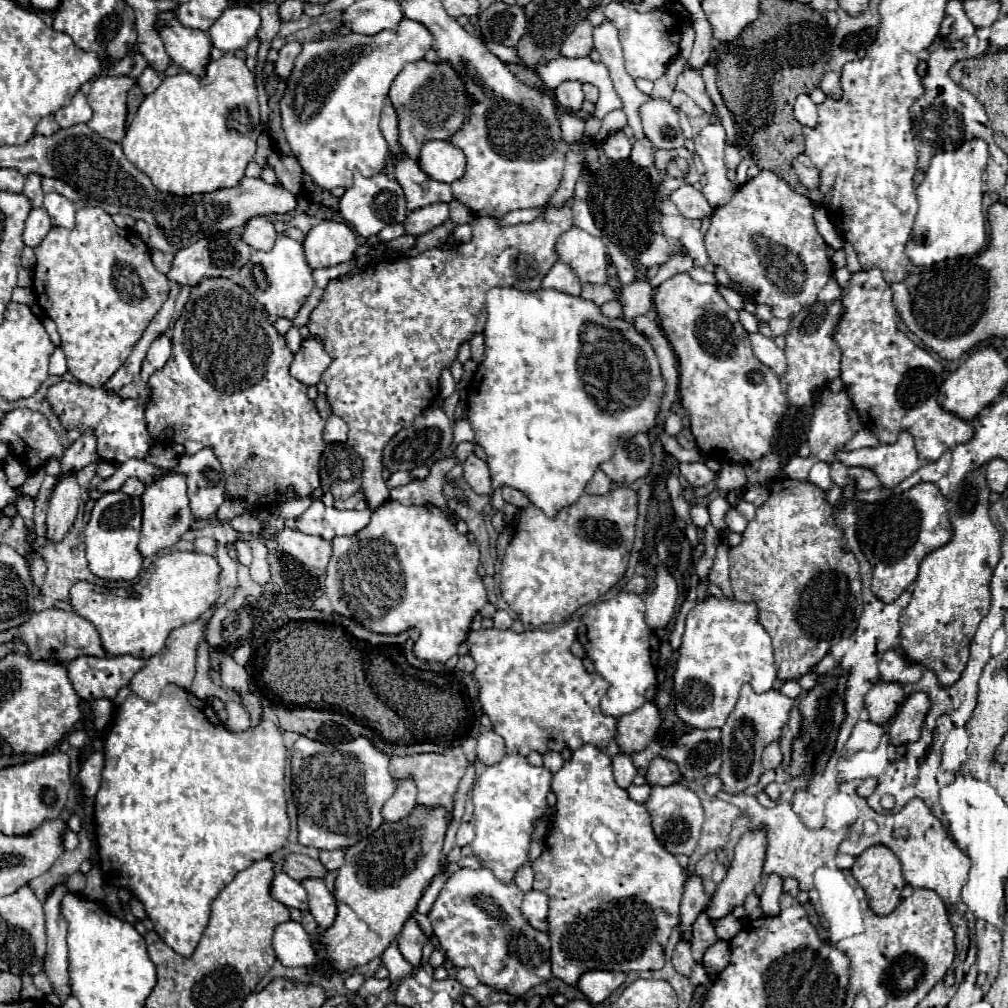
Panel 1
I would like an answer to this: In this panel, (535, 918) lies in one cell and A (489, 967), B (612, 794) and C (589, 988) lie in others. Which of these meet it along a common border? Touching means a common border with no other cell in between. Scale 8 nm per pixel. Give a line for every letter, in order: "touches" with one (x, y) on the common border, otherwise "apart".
A: touches (527, 919)
B: touches (548, 905)
C: apart

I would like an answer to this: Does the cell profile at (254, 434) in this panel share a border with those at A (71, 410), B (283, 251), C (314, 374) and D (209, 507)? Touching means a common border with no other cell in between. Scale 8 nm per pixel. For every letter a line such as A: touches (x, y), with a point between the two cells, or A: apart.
A: touches (146, 427)
B: touches (253, 296)
C: touches (293, 376)
D: touches (219, 463)

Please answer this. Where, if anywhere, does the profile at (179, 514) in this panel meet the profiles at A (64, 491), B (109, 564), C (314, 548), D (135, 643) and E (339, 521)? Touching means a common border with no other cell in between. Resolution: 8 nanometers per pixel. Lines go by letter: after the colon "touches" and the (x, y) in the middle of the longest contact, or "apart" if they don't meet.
A: apart
B: touches (140, 529)
C: apart
D: touches (164, 551)
E: apart

